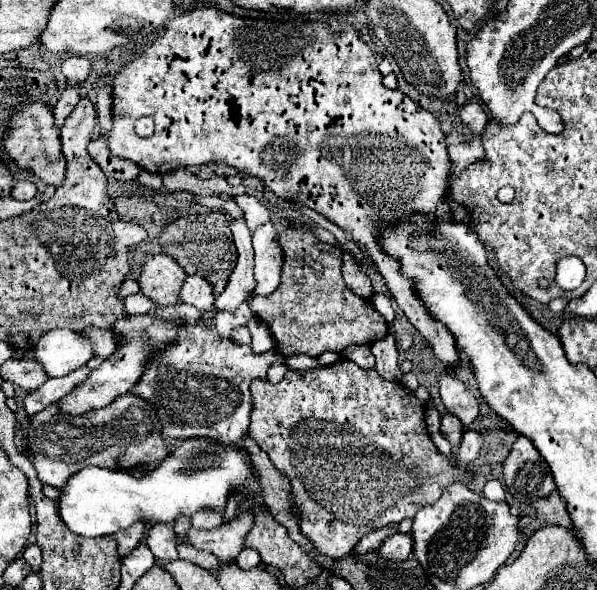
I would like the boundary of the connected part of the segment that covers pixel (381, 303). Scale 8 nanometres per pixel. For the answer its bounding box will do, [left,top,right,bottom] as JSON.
[373,292,395,324]

